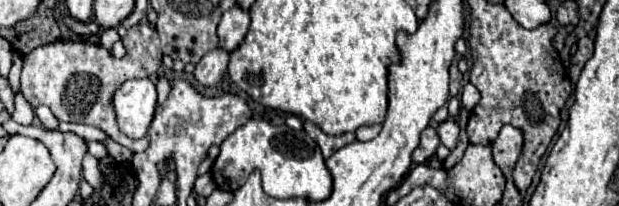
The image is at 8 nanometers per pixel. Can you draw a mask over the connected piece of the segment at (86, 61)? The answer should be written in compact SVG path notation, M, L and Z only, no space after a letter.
M140 21L134 29L127 31L123 39L126 57L116 59L112 57L102 45L82 43L82 41L54 41L30 51L24 59L22 69L22 93L32 107L48 105L52 113L60 121L68 123L90 123L106 131L116 143L130 147L134 153L140 153L148 147L148 139L132 141L122 135L114 119L112 97L114 91L126 79L138 77L152 77L158 67L158 33L148 25L148 21Z

